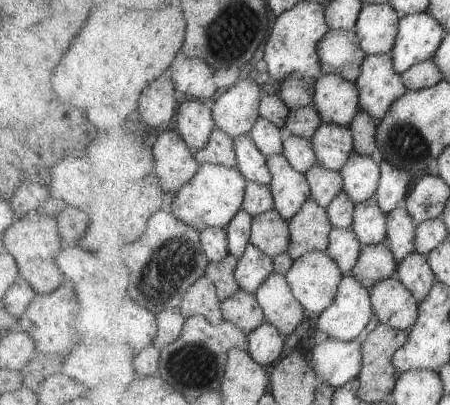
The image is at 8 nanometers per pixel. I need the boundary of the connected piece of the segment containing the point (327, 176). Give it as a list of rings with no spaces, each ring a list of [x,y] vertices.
[[[321,165],[304,173],[311,185],[313,198],[323,207],[345,191],[345,179],[341,171],[330,170]]]

